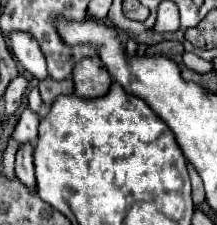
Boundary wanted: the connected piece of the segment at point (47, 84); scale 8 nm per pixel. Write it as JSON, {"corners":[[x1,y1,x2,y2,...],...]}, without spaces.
{"corners":[[44,79,40,81,38,85,40,89,40,95,42,95,42,101,46,107,52,105,52,101,58,97,58,95,72,95,74,93,74,83,72,79,64,79,64,81,54,81,54,79]]}

